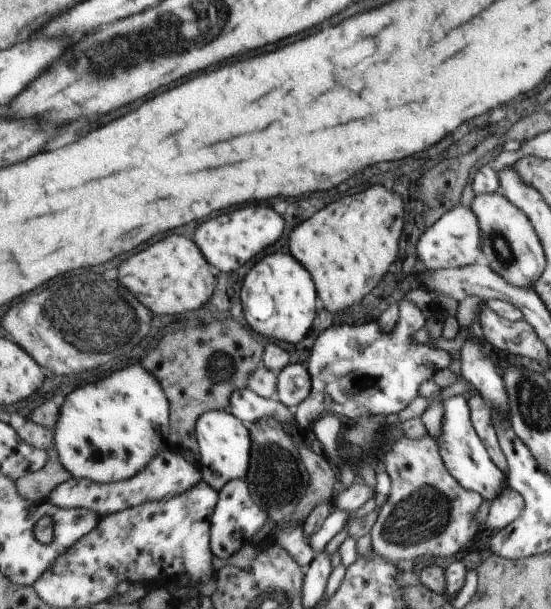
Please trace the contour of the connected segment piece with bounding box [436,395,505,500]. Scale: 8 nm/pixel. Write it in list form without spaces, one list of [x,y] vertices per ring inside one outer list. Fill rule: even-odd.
[[[461,395],[445,398],[442,402],[441,434],[437,438],[440,457],[457,483],[468,491],[477,492],[481,498],[491,500],[505,486],[505,476],[491,462],[479,438],[471,426],[468,405]]]

